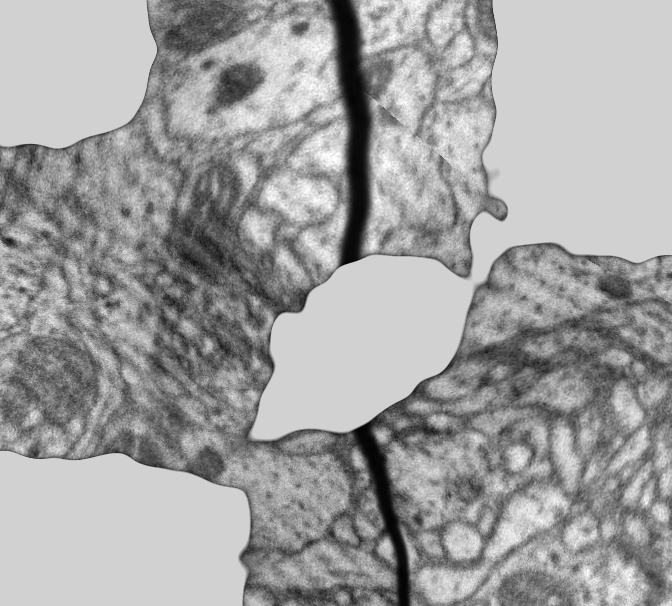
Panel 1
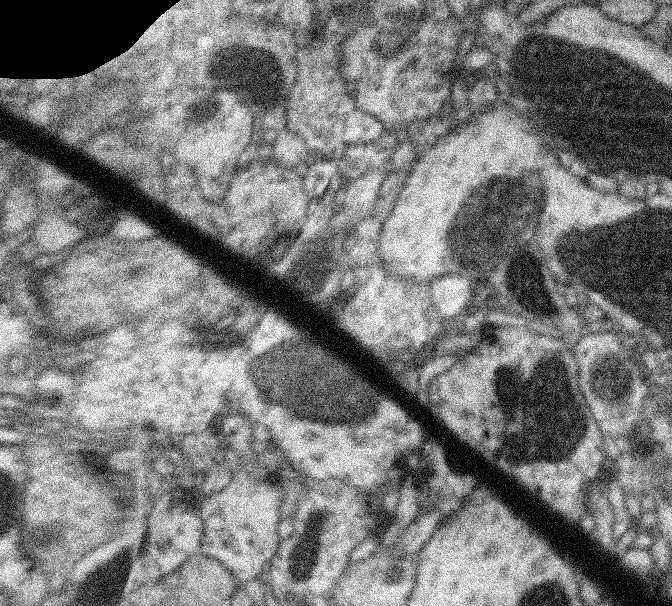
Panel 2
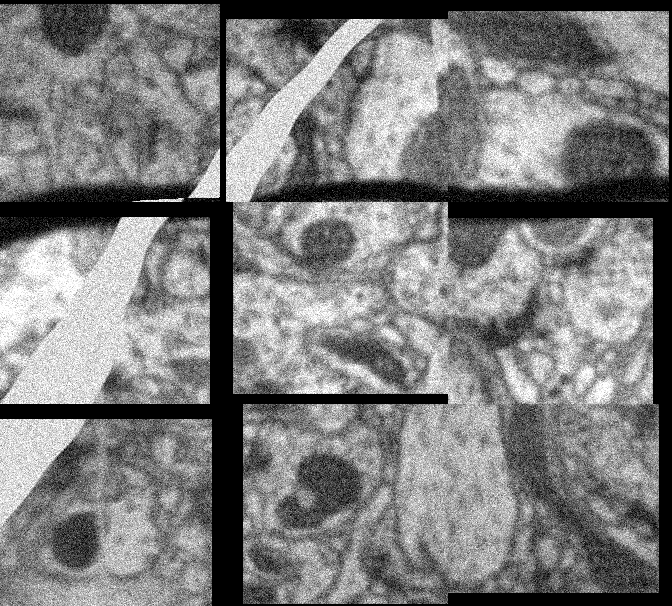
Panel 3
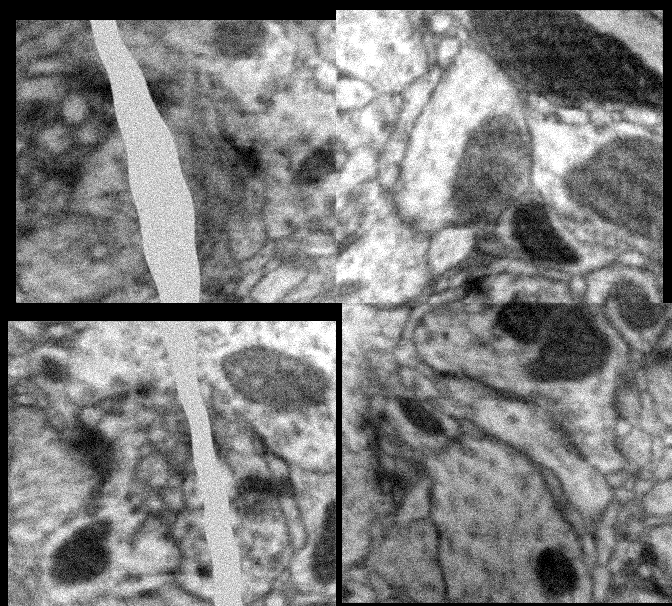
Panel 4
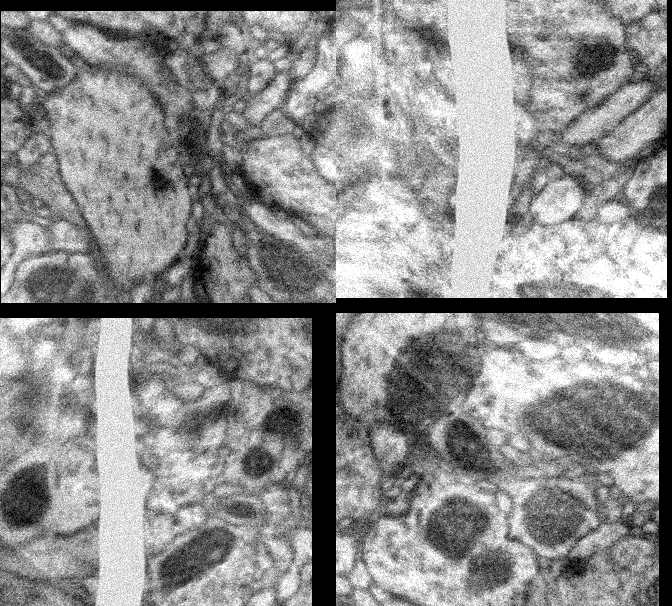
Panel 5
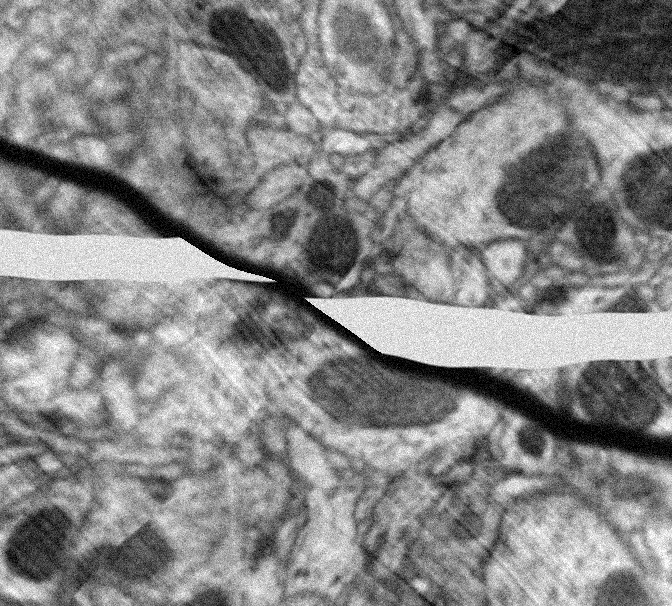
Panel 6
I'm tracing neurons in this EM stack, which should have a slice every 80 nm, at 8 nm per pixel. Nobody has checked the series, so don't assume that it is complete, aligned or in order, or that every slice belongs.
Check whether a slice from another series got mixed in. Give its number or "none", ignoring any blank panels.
1

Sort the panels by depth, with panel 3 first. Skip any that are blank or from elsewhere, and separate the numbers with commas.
3, 5, 4, 2, 6

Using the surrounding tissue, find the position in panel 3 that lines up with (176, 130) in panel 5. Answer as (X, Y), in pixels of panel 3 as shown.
(503, 420)

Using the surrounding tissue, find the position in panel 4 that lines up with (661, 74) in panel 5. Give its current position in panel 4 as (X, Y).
(356, 165)

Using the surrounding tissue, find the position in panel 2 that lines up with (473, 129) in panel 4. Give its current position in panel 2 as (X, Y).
(488, 174)

